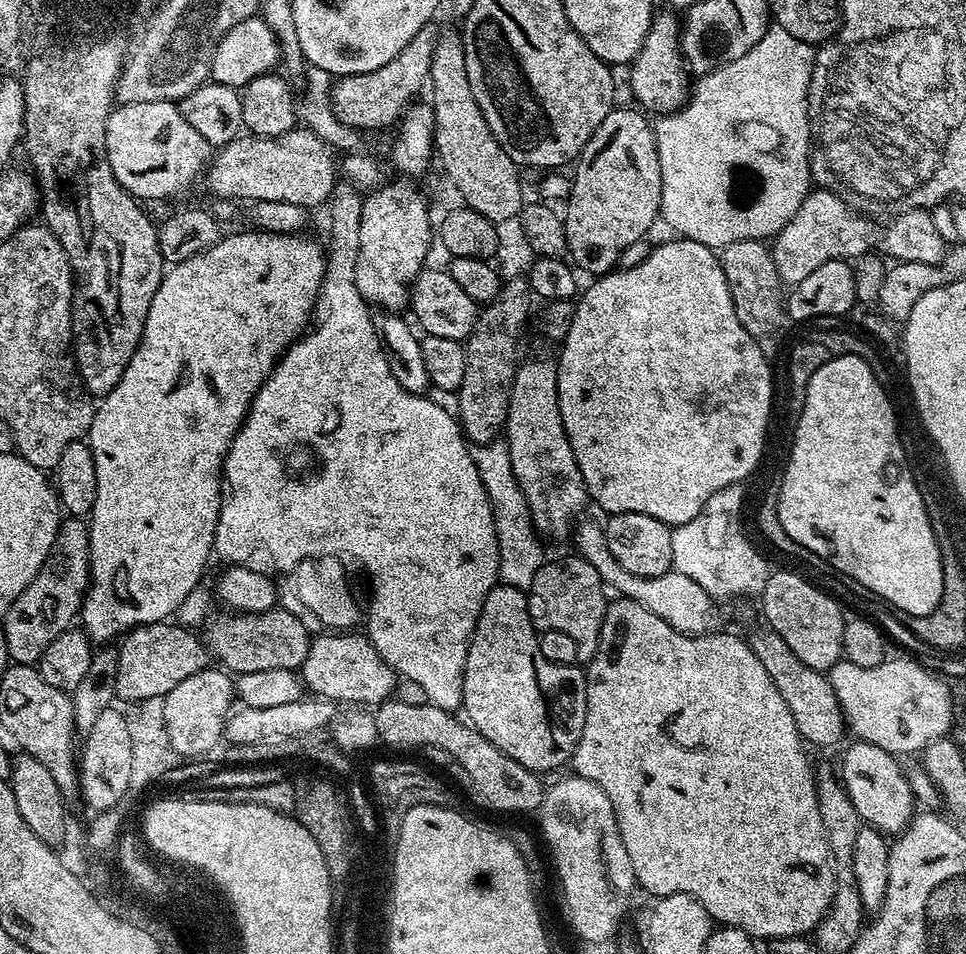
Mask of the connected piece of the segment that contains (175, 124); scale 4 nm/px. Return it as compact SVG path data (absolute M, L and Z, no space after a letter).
M171 100L166 102L134 102L133 104L122 104L113 107L106 126L106 150L108 151L110 170L114 170L114 178L118 178L118 182L124 187L125 192L129 192L131 196L136 197L141 202L147 202L147 200L172 200L175 196L182 195L199 176L201 179L202 173L207 169L214 156L213 145L208 144L206 138L202 138L202 134L198 134L198 130L194 130L194 126L190 126L190 122L186 122L186 118L182 118L179 107Z

